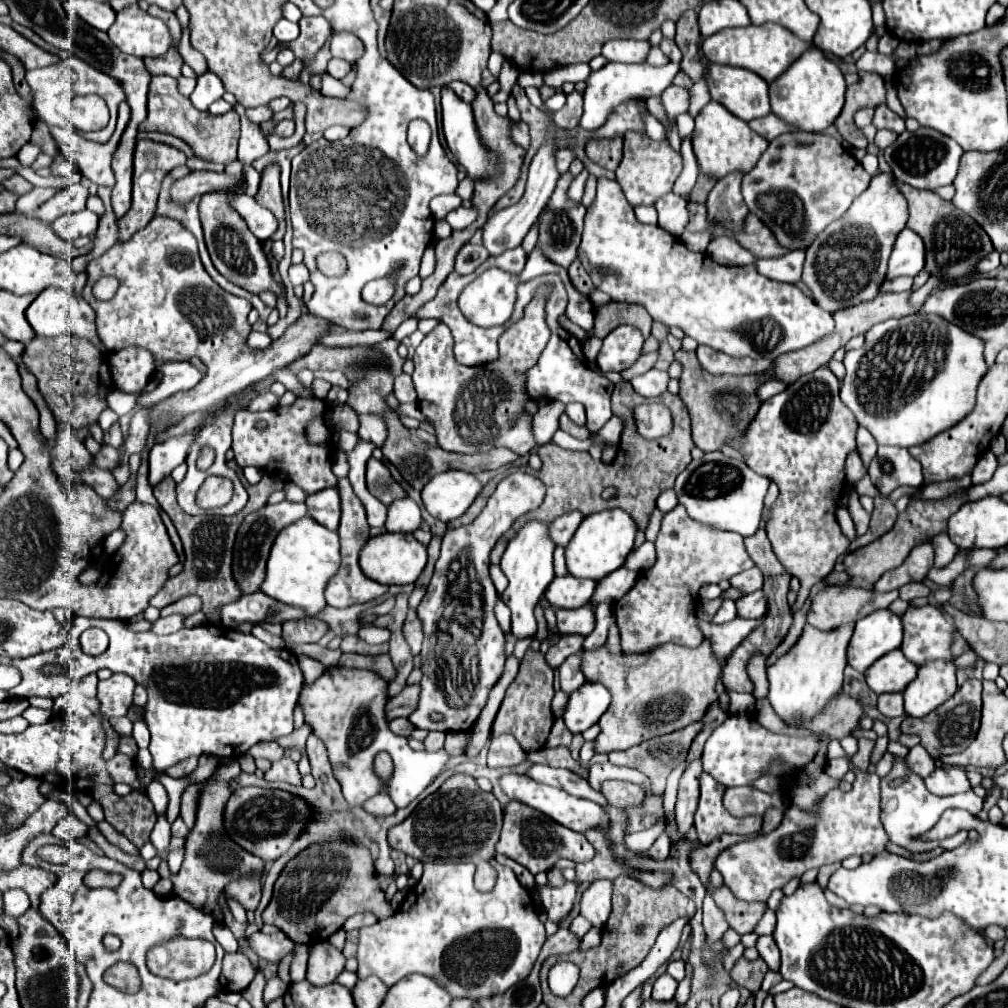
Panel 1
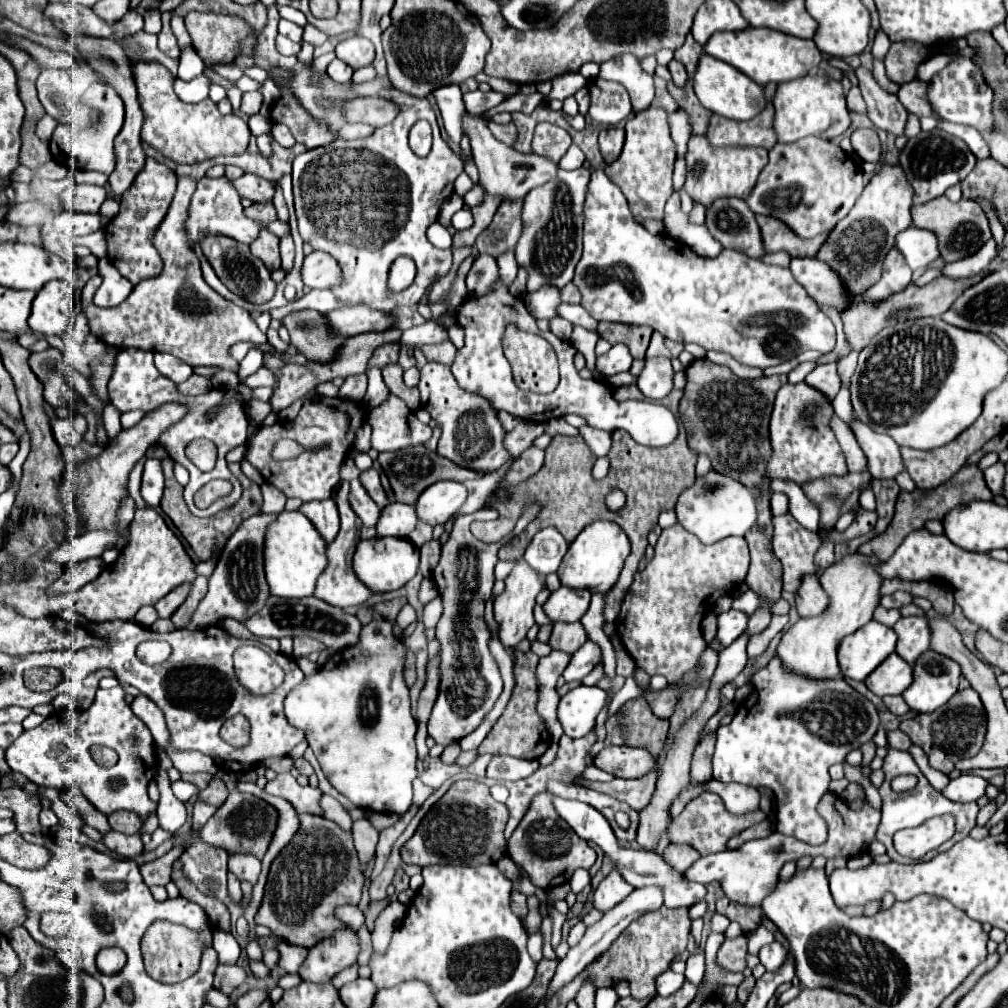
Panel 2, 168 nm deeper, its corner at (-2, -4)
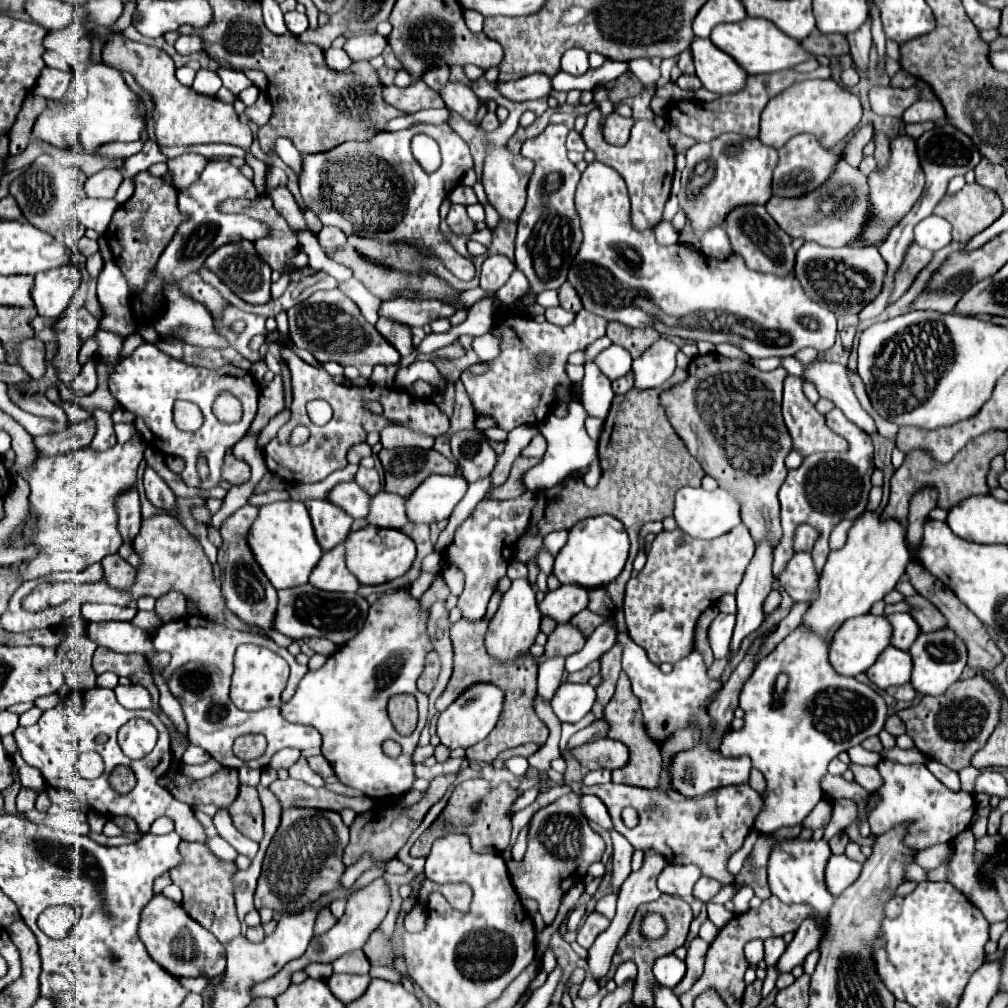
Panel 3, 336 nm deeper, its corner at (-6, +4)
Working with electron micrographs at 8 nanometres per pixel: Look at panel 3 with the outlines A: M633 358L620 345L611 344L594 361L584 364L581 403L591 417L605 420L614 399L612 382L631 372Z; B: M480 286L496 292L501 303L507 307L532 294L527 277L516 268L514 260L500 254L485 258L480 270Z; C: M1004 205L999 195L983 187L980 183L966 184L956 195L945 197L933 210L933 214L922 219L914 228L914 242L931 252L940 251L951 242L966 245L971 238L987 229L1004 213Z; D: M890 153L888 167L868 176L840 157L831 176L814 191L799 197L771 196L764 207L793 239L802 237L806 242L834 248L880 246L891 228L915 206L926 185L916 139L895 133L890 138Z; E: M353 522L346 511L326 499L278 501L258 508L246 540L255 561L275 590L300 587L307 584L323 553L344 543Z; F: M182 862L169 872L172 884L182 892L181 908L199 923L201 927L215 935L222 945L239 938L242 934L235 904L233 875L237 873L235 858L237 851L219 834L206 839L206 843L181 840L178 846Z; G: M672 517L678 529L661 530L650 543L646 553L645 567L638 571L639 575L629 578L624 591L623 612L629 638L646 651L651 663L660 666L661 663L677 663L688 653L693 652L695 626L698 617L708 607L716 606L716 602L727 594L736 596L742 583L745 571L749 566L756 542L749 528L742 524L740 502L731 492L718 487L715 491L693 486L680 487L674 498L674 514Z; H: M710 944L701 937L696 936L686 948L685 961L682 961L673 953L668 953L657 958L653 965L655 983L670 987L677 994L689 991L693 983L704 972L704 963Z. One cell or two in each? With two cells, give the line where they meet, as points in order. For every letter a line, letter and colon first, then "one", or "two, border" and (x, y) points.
A: two, border (594, 361), (593, 364), (598, 370), (612, 381)
B: two, border (516, 268), (506, 280), (495, 291)
C: two, border (933, 214), (942, 216), (950, 224), (953, 240)
D: two, border (868, 176), (868, 200), (871, 215), (862, 237), (852, 245)
E: two, border (304, 502), (303, 504), (310, 517), (316, 541), (324, 551)
F: two, border (206, 843), (206, 846), (218, 858), (233, 862)
G: two, border (741, 524), (710, 540), (693, 538), (678, 529)
H: two, border (684, 961), (684, 975), (672, 988)

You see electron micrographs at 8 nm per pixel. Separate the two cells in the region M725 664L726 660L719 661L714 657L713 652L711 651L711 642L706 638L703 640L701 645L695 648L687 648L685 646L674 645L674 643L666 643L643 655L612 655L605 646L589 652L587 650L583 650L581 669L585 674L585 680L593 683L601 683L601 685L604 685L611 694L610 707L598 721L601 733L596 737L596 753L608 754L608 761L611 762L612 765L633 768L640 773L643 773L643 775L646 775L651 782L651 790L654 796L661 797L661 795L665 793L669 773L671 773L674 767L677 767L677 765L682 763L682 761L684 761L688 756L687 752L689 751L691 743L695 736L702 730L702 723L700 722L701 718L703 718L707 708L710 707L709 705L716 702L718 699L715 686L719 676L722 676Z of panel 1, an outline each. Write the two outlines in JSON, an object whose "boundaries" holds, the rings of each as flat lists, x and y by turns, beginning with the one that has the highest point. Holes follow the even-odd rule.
{"boundaries":[[[706,638,695,648,666,643,643,655,612,655,605,646,589,652,583,650,581,669,585,680,601,683,611,694,610,707,598,721,601,733,596,737,596,753,608,754,611,751,629,749,648,739,700,722,709,705,718,699,715,686,719,676,722,676,725,664,726,660,719,661,714,657,711,642]],[[695,722,683,727,683,729,673,731,673,733,648,739,648,741,629,749,611,751,611,753,608,753,608,761,612,765,633,768,646,775,651,782,651,790,654,796,661,797,665,793,669,773,686,759,690,745,695,736,702,730,701,728,702,723]]]}

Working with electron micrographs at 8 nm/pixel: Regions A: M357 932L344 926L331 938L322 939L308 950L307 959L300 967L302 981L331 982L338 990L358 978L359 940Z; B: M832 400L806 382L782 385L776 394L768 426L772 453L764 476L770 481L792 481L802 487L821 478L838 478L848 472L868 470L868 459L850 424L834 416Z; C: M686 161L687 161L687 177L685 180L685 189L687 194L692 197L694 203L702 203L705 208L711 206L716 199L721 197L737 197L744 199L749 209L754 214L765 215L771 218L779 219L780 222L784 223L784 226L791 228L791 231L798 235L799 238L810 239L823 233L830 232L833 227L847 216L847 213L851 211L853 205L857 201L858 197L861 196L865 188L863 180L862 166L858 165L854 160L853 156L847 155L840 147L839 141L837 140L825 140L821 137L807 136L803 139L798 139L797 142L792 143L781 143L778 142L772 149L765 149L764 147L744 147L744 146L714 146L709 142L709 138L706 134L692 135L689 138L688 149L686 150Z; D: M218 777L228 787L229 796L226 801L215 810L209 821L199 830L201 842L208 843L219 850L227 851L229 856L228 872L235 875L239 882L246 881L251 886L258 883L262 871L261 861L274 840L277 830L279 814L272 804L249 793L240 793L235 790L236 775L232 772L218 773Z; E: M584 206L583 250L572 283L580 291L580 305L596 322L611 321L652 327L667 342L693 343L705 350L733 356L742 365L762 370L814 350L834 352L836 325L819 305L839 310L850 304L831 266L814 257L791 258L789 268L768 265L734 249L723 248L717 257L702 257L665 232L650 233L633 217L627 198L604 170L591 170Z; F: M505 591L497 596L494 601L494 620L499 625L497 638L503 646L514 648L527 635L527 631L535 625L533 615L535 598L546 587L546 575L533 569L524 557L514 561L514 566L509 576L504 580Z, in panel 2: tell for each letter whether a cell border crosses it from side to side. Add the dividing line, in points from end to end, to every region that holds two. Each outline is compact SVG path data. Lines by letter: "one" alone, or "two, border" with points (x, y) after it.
A: two, border (355, 964), (346, 966), (329, 981)
B: two, border (834, 416), (830, 422), (831, 428), (844, 455), (848, 471)
C: two, border (768, 150), (767, 162), (744, 199)
D: two, border (230, 855), (236, 853), (253, 854), (261, 860)
E: two, border (789, 268), (793, 278), (819, 304)
F: one

